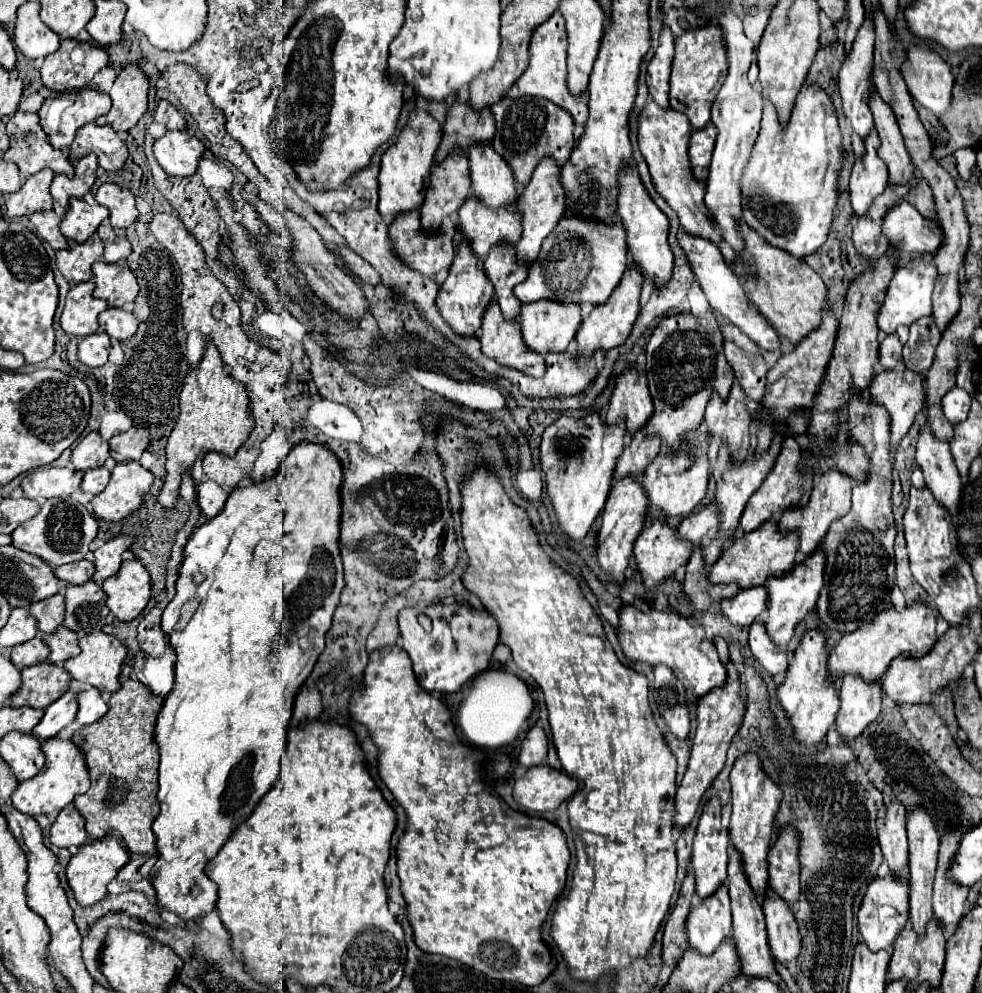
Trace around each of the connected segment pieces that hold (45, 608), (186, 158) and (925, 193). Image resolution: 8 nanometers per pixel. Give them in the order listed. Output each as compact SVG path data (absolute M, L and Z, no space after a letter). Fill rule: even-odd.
M58 593L50 599L38 601L30 607L30 613L36 617L42 633L54 633L64 623L64 597Z
M166 131L166 135L154 143L158 163L174 177L194 175L204 149L204 143L186 131Z
M920 177L920 187L916 187L916 195L908 195L906 201L912 203L912 207L916 207L920 211L920 215L926 217L926 219L932 219L936 215L932 191L928 187L928 181L922 179L922 177Z

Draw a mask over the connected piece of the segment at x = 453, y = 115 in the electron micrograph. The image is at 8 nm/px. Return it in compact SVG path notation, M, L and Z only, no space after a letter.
M456 99L446 113L442 127L442 143L436 151L436 163L440 163L456 145L468 149L474 143L490 143L494 137L492 111L472 111L468 101Z

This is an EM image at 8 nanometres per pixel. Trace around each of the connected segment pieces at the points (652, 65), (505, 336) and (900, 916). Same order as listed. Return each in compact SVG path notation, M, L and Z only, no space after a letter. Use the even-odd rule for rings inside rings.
M668 27L660 33L660 45L648 63L646 71L646 85L650 91L650 97L660 105L668 107L668 79L670 79L670 65L674 57L674 37L668 31Z
M492 301L484 313L480 343L482 353L496 359L500 365L514 367L532 377L542 377L546 371L544 357L532 355L532 351L524 347L524 339L520 339L520 323L508 323L508 319L500 315L496 301Z
M892 873L884 877L874 877L866 889L866 895L858 911L858 927L870 951L888 949L898 937L898 931L906 925L906 921L908 921L908 879L896 879L896 875Z

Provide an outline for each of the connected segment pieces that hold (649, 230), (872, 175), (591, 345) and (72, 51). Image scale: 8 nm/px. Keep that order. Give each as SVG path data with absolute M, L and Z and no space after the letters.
M628 165L628 167L624 167L624 171L620 171L620 197L618 197L616 213L620 215L622 225L626 229L632 263L636 263L640 267L644 277L652 277L654 283L662 285L666 279L670 279L672 269L674 269L674 255L668 245L670 221L648 195L634 165Z
M876 129L872 135L864 139L864 155L856 159L852 175L850 175L850 199L856 215L864 215L872 201L886 189L888 185L888 167L878 157L880 139Z
M628 267L628 271L624 273L624 279L620 279L616 291L612 291L612 295L608 297L608 303L600 303L600 307L594 307L592 313L580 323L580 329L576 333L576 341L578 341L578 355L586 357L592 355L596 349L612 349L616 345L622 345L640 313L640 291L642 291L642 283L644 279L640 279L640 271L636 271L636 267Z
M66 39L60 43L60 49L50 53L40 69L42 73L42 83L52 89L52 91L72 91L72 89L82 89L86 87L92 77L108 65L108 53L106 49L94 45L94 43L82 43L74 39Z

